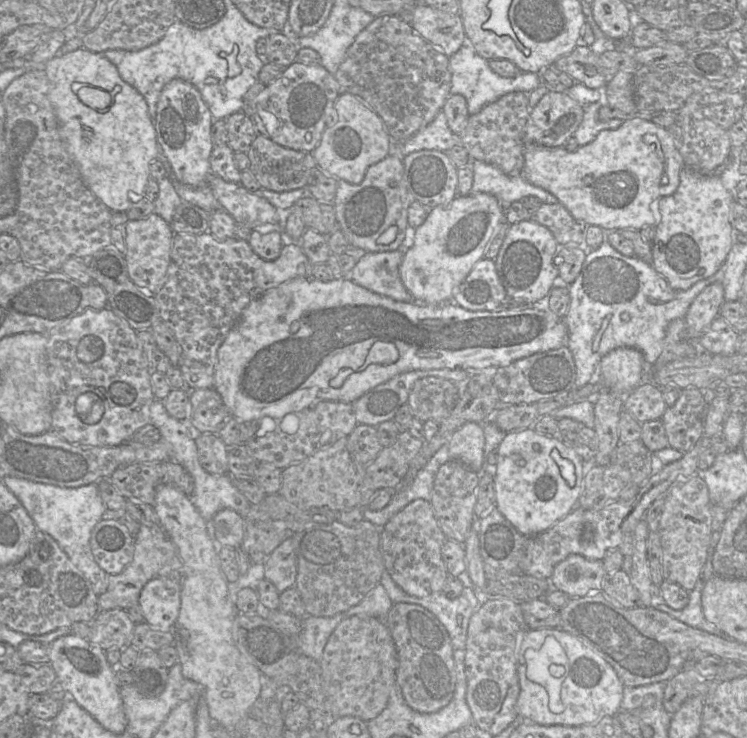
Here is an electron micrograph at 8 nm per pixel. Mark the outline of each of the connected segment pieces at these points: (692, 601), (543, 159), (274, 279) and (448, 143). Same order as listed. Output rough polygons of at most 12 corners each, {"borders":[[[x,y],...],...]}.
{"borders":[[[702,590],[689,591],[689,602],[674,610],[660,599],[652,606],[691,627],[730,638],[705,618]],[[634,118],[521,175],[604,231],[657,227],[682,157]],[[175,233],[155,299],[183,389],[213,388],[218,349],[253,300],[313,278],[299,241]],[[441,110],[401,143],[401,156],[447,152],[459,143]]]}

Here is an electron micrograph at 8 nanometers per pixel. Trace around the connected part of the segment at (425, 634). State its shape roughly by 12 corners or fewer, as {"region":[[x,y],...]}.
{"region":[[394,603],[385,624],[396,684],[416,712],[455,692],[446,628],[417,604]]}

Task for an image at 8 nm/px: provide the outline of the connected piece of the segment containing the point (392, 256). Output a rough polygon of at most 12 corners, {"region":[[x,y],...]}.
{"region":[[404,251],[366,252],[351,280],[400,302]]}

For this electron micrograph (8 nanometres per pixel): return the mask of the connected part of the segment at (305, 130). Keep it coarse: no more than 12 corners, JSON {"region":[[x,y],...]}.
{"region":[[295,61],[255,97],[259,134],[312,152],[338,82]]}

